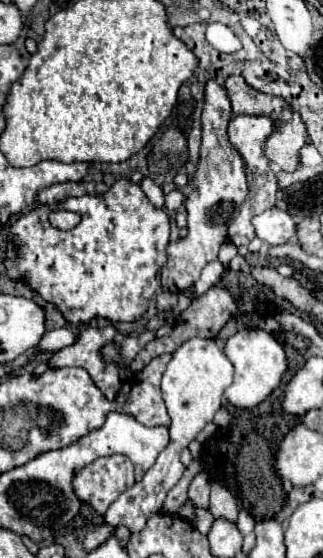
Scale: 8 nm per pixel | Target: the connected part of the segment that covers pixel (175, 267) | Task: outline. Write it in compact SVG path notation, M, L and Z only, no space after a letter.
M213 78L205 86L205 108L203 108L203 116L201 116L201 122L203 122L201 158L199 158L197 172L191 180L191 194L185 200L185 208L187 208L187 214L189 214L189 218L187 218L189 234L187 234L187 238L177 240L175 244L167 246L169 260L167 260L165 270L161 270L161 284L163 284L163 288L167 288L171 292L183 292L189 286L193 286L199 280L201 270L217 258L221 242L227 240L227 226L239 214L239 210L241 210L241 206L247 198L249 190L247 190L247 172L245 172L245 166L243 166L243 158L239 158L239 152L231 146L231 142L227 142L227 124L229 124L229 120L231 120L231 100L227 98L227 90L223 90L223 84L219 84Z

